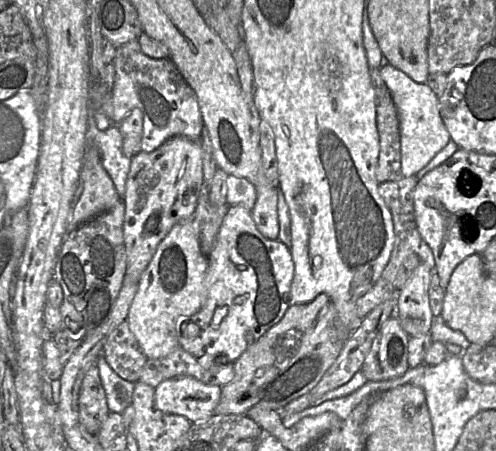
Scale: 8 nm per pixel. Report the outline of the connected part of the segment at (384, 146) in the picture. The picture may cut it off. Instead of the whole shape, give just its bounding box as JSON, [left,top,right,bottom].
[369,66,403,184]

